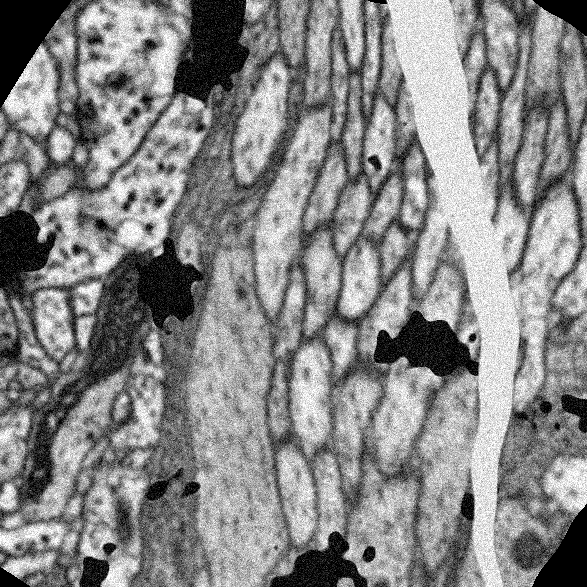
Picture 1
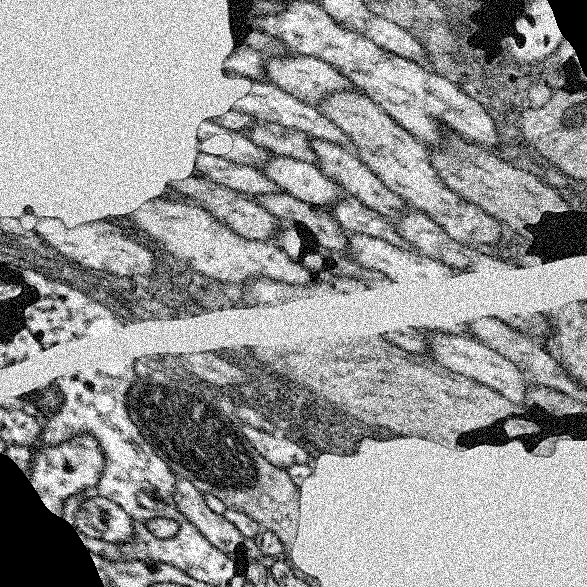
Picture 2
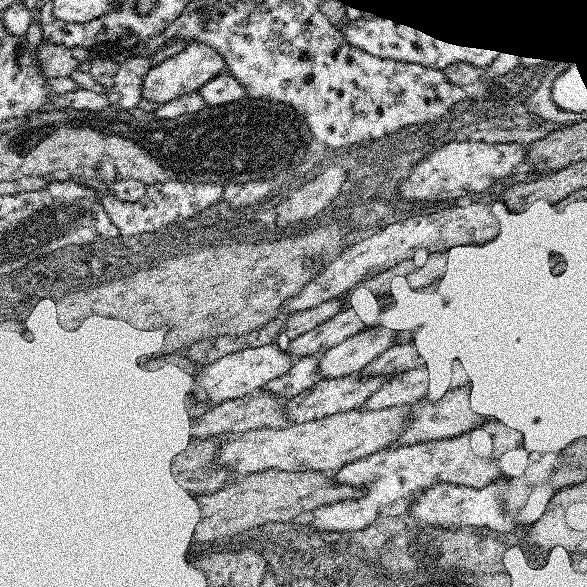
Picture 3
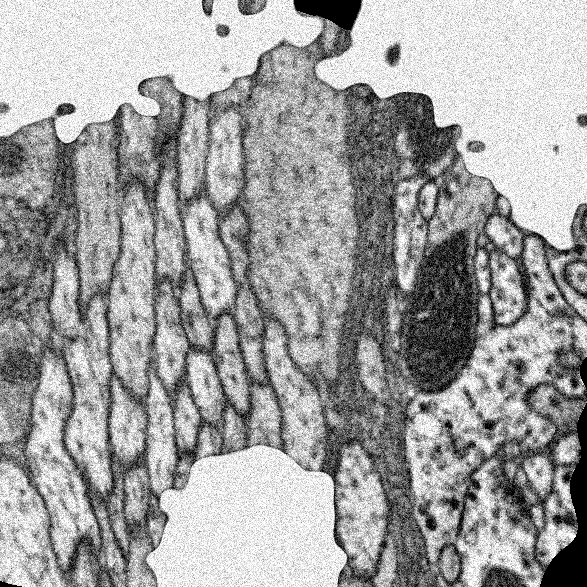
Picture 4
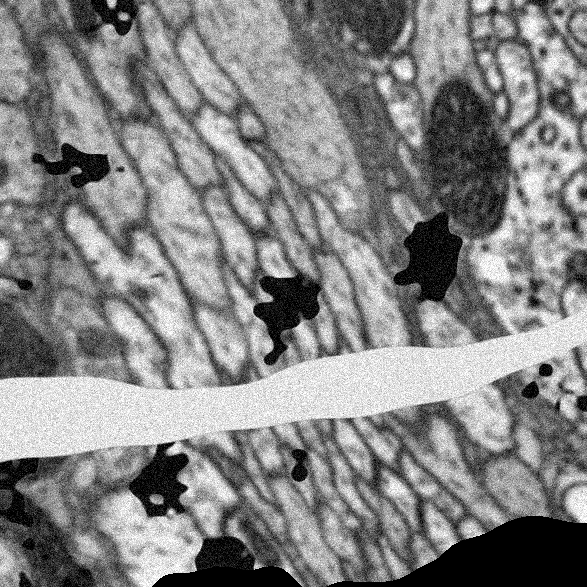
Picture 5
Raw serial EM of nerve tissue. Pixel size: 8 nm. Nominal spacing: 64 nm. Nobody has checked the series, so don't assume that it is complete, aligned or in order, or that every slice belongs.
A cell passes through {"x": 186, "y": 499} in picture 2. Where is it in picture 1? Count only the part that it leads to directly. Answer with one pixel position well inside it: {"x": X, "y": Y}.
{"x": 55, "y": 330}

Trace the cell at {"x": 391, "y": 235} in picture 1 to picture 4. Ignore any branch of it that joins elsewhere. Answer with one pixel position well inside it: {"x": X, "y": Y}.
{"x": 188, "y": 421}

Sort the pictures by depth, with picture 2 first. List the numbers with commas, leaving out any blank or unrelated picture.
2, 5, 4, 3, 1

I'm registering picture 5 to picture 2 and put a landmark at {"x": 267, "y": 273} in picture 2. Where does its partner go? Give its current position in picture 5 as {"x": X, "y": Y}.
{"x": 332, "y": 213}

